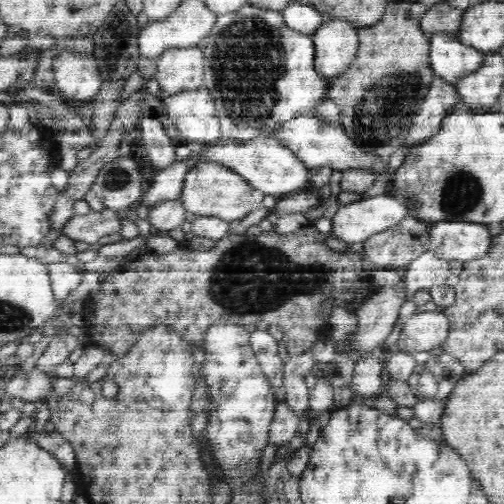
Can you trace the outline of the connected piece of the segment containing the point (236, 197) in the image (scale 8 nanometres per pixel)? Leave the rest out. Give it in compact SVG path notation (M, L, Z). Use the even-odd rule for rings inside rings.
M204 160L187 170L179 192L179 199L190 214L216 216L228 222L240 220L250 212L261 209L265 197L261 190L254 188L245 177L240 176L227 165Z

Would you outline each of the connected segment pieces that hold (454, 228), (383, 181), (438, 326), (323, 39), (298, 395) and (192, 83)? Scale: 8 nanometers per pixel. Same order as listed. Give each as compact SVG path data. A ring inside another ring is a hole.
M449 220L431 224L430 251L446 260L469 261L484 256L492 246L493 236L485 224Z
M442 77L434 78L432 86L429 88L429 92L430 96L426 95L424 102L421 104L421 107L415 114L413 123L408 130L409 132L406 134L406 138L404 138L404 146L402 146L402 148L395 149L394 152L386 159L388 163L386 174L382 174L382 176L376 176L374 184L372 184L372 186L362 194L356 194L356 192L341 191L337 197L339 204L345 205L359 199L365 199L371 196L384 194L388 190L386 186L388 186L390 180L392 180L392 176L394 176L395 170L400 166L400 164L402 164L402 161L405 159L409 148L420 146L422 142L430 140L432 136L438 134L443 118L454 108L455 104L461 102L460 93L456 91L455 85L446 82Z
M441 309L415 312L403 324L394 349L414 356L418 352L430 352L445 343L449 328L450 321Z
M326 19L312 33L317 72L332 81L356 58L359 46L356 27L344 19Z
M310 355L290 358L284 366L284 392L285 404L296 414L309 409L309 389L306 376L313 371L313 361Z
M198 47L173 48L160 54L155 74L161 91L167 96L204 86L205 60Z

